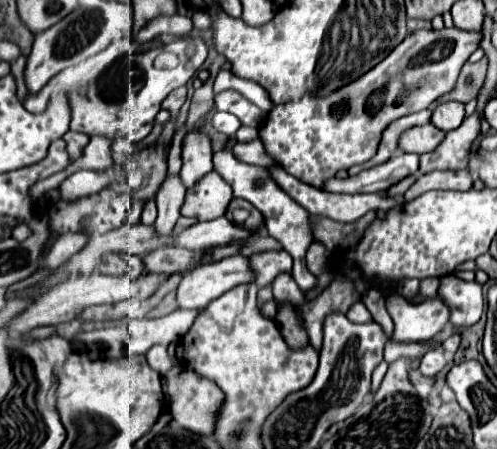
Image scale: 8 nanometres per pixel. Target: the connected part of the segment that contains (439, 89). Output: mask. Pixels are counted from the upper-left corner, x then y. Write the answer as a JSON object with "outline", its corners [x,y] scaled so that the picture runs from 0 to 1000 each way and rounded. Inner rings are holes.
{"outline":[[[928,65],[831,69],[763,145],[755,145],[730,171],[666,203],[658,216],[614,212],[581,229],[549,234],[549,243],[537,252],[533,278],[521,283],[521,310],[529,314],[537,345],[553,354],[581,390],[598,394],[602,403],[618,412],[650,421],[650,412],[666,394],[674,394],[678,381],[686,376],[698,381],[710,367],[726,367],[742,359],[763,332],[771,287],[779,287],[787,269],[799,269],[803,261],[819,252],[859,243],[867,238],[867,229],[907,207],[920,189],[928,149],[940,140],[944,122],[964,105],[964,91],[968,91],[968,73],[948,73],[948,69],[928,69]]]}

